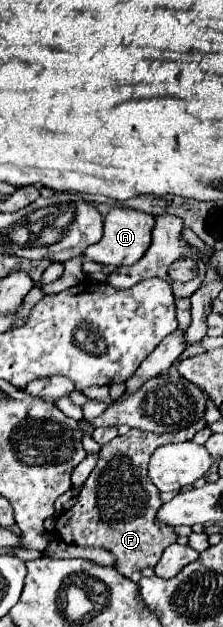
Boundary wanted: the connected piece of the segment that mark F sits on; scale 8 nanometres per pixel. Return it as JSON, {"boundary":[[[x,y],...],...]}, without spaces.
{"boundary":[[[201,419],[201,423],[195,423],[189,429],[167,435],[131,429],[127,435],[115,437],[103,445],[97,465],[83,485],[77,505],[57,517],[55,531],[59,539],[67,545],[95,545],[109,549],[117,557],[115,569],[125,577],[133,571],[141,571],[143,567],[155,567],[163,551],[177,541],[177,535],[167,525],[155,525],[155,513],[159,511],[161,499],[159,489],[155,489],[147,477],[147,461],[155,449],[167,443],[191,441],[193,435],[205,425],[207,423]]]}

